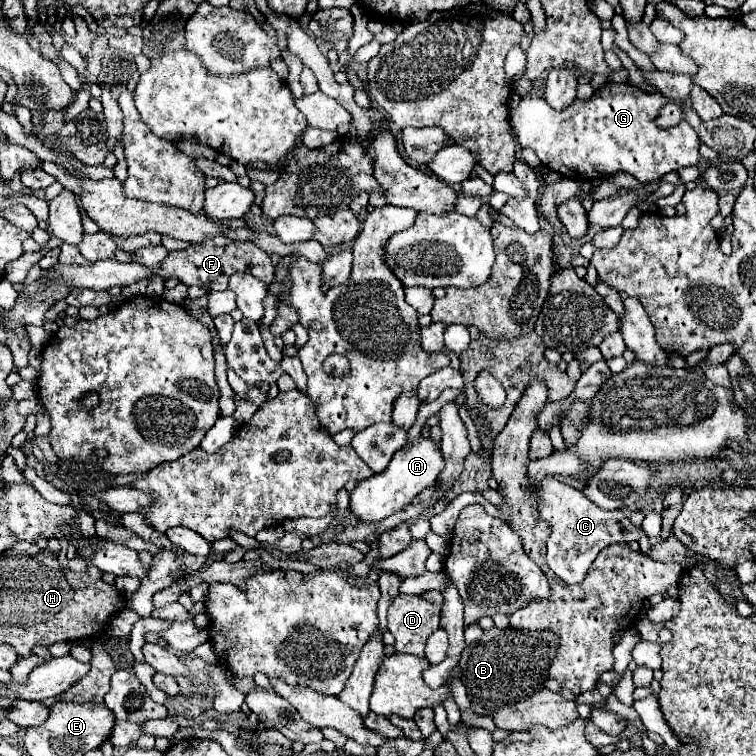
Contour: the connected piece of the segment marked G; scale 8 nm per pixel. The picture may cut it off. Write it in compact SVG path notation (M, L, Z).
M629 82L605 83L593 97L575 99L561 111L555 111L545 97L529 93L521 97L511 125L521 147L533 149L545 167L565 177L593 181L625 171L639 183L649 183L661 179L669 171L697 165L701 159L701 141L689 125L663 129L655 123L665 103L667 97L661 93L645 93Z

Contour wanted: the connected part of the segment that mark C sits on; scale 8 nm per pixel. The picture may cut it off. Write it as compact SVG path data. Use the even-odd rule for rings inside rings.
M551 475L541 481L531 479L531 485L539 505L539 517L551 527L551 537L547 539L547 565L565 583L581 583L601 549L613 543L629 543L639 539L639 529L631 525L623 511L603 511L589 497L585 497L583 491L565 485Z

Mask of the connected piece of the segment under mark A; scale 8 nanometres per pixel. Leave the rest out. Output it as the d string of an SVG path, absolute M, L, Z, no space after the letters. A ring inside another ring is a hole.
M419 435L415 443L407 443L403 449L399 449L385 471L375 473L363 481L357 483L357 487L351 493L351 511L361 521L381 521L397 511L403 511L423 489L433 487L443 471L443 453L441 447L425 435Z

